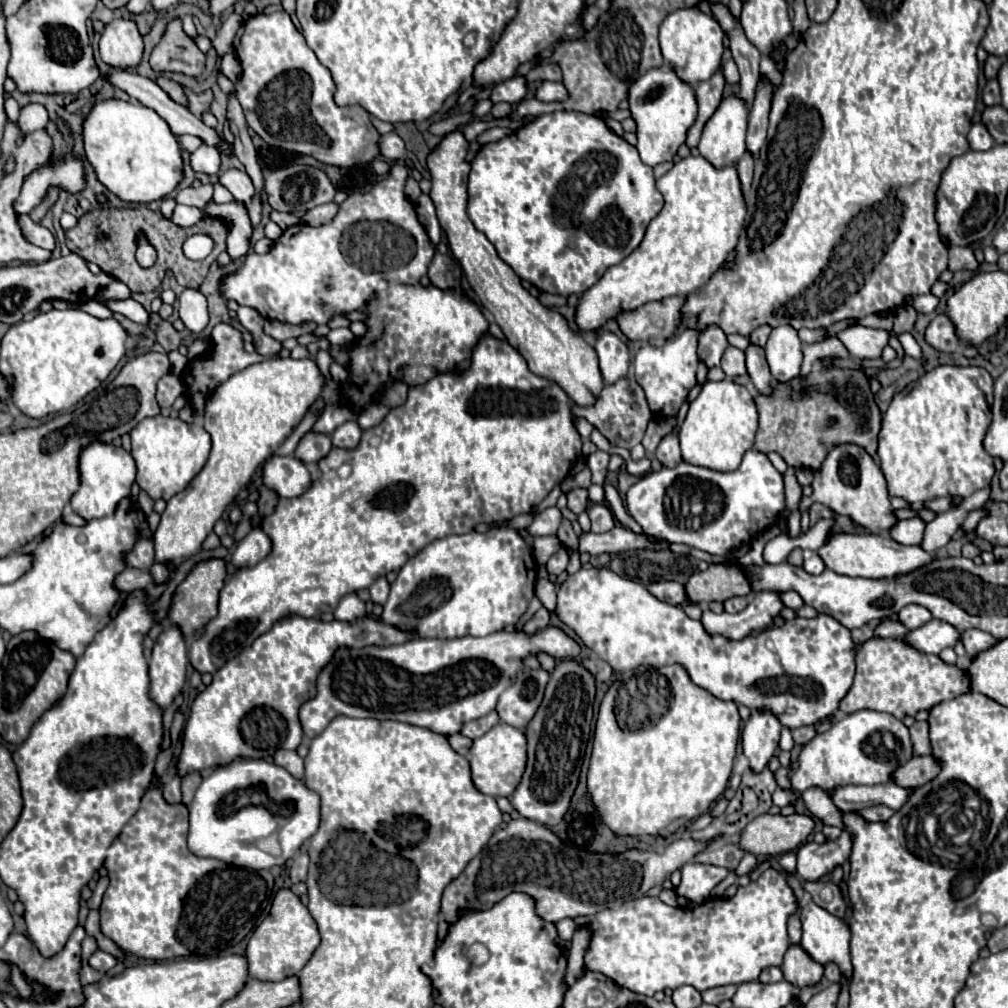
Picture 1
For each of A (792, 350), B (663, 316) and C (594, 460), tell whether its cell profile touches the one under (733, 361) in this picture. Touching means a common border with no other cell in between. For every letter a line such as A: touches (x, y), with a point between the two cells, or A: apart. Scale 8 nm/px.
A: apart
B: apart
C: apart

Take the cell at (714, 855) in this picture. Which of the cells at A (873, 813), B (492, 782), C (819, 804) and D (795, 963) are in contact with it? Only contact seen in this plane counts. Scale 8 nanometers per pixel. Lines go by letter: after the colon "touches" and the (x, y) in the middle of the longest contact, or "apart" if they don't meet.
A: apart
B: apart
C: apart
D: apart

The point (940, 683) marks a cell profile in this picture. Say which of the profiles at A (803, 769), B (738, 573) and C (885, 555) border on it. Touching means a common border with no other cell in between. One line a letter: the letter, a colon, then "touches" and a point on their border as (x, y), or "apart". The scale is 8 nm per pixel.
A: touches (874, 710)
B: apart
C: apart

